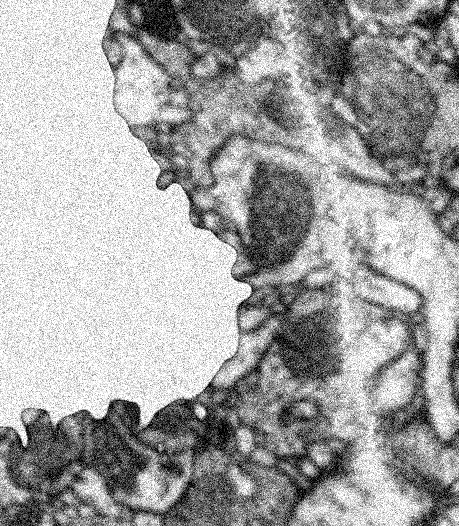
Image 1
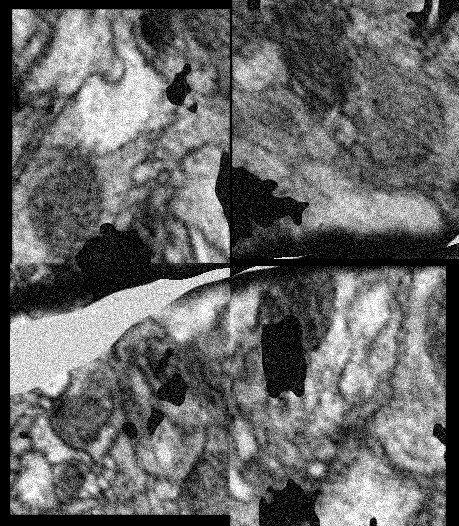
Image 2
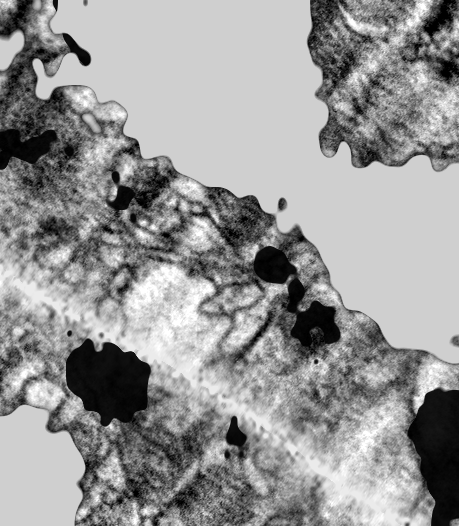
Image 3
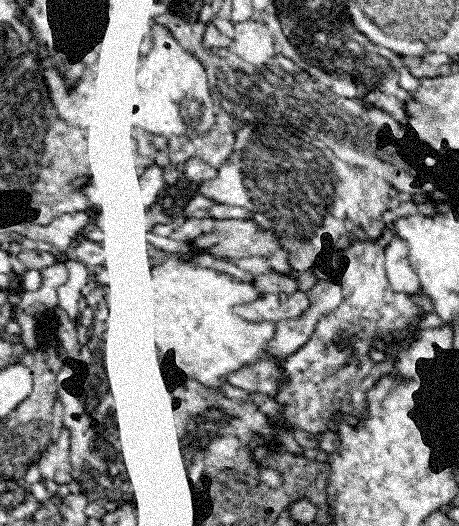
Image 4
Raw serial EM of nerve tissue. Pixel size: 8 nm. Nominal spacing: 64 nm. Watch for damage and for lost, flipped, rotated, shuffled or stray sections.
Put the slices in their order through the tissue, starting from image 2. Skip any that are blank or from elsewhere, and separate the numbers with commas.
2, 1, 3, 4

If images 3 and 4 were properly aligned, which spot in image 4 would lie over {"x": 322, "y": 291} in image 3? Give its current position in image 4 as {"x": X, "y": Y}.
{"x": 360, "y": 301}

